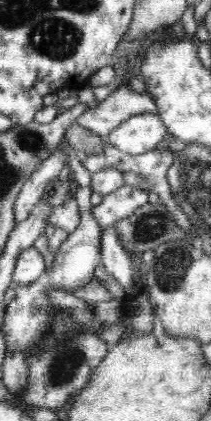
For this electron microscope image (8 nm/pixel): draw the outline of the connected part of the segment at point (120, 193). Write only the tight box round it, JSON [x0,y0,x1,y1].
[93,185,151,229]

